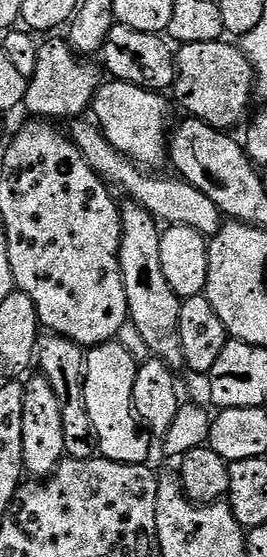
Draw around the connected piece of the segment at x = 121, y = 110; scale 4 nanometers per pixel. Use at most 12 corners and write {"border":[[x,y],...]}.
{"border":[[106,81],[92,115],[143,169],[168,159],[165,94]]}

